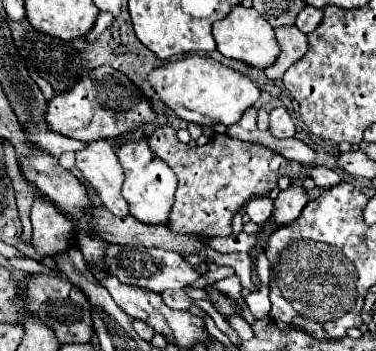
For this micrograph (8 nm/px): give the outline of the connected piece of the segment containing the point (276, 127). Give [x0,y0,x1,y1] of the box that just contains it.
[271,108,295,136]

